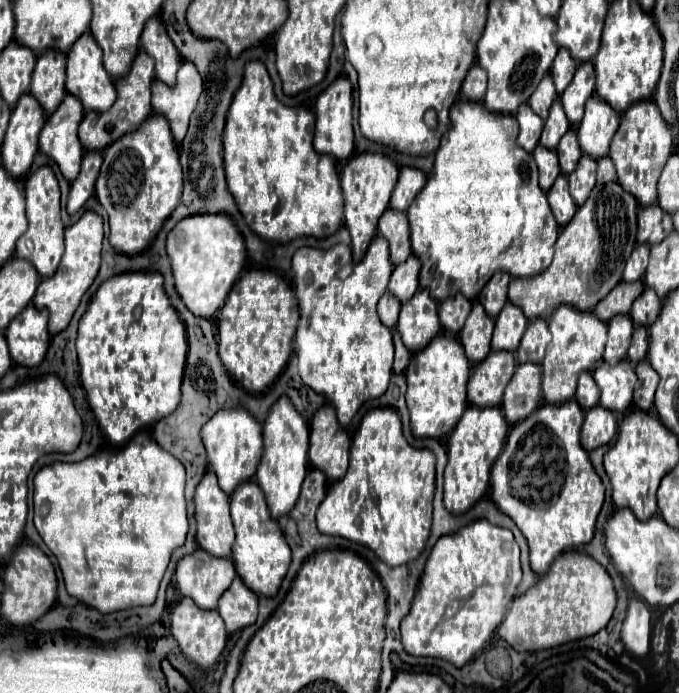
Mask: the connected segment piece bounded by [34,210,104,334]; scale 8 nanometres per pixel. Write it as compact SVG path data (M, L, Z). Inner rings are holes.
M86 210L76 224L66 228L66 250L64 250L62 262L60 262L56 274L50 278L44 278L42 284L38 286L38 292L34 294L34 304L38 308L50 310L50 334L56 334L68 326L80 298L94 282L98 268L100 268L102 238L104 238L102 218L94 210Z

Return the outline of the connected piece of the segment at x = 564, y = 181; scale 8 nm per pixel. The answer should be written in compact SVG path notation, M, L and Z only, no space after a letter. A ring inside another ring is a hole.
M560 174L558 180L552 184L552 188L548 190L548 202L550 202L550 208L556 216L556 222L560 226L564 226L576 212L576 204L568 192L568 178L566 174Z

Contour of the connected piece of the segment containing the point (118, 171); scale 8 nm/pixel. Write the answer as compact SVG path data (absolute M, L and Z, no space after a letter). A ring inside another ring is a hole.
M150 114L150 120L146 120L146 124L140 124L138 130L128 132L126 136L122 136L122 140L110 144L110 148L106 148L102 156L104 164L96 180L96 196L110 218L110 244L122 254L138 254L154 242L164 220L174 212L182 198L182 168L166 116Z

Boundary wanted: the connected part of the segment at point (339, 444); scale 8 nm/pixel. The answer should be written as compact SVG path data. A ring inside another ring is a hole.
M322 406L310 426L310 464L322 470L328 480L338 480L348 470L350 438L338 424L338 418L330 406Z

